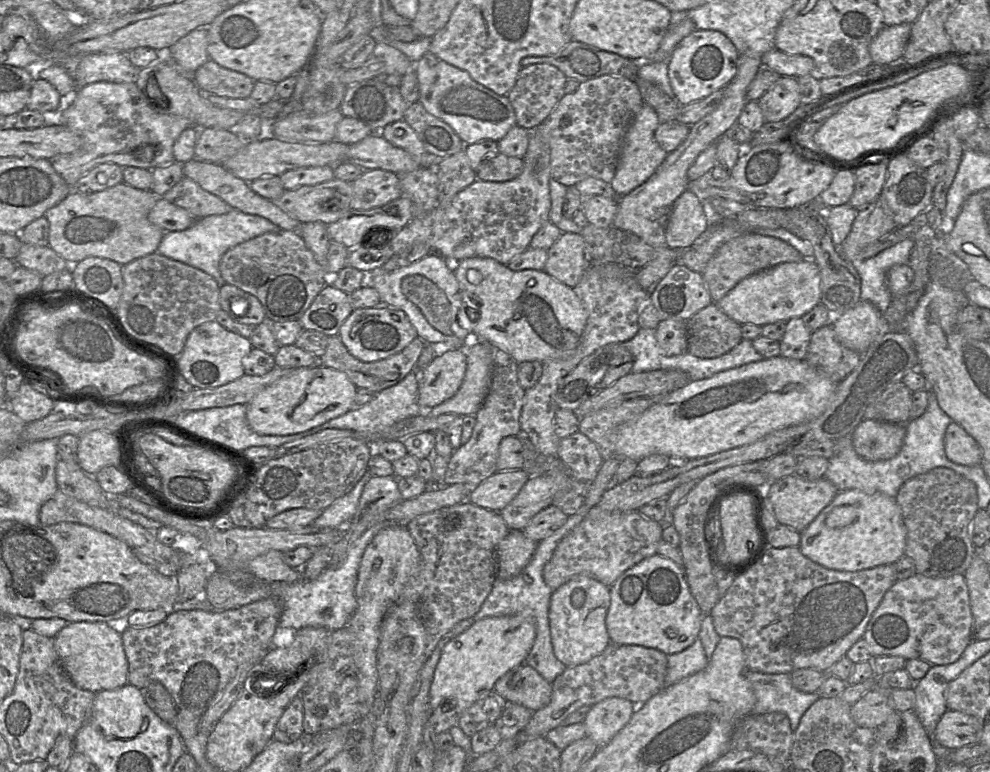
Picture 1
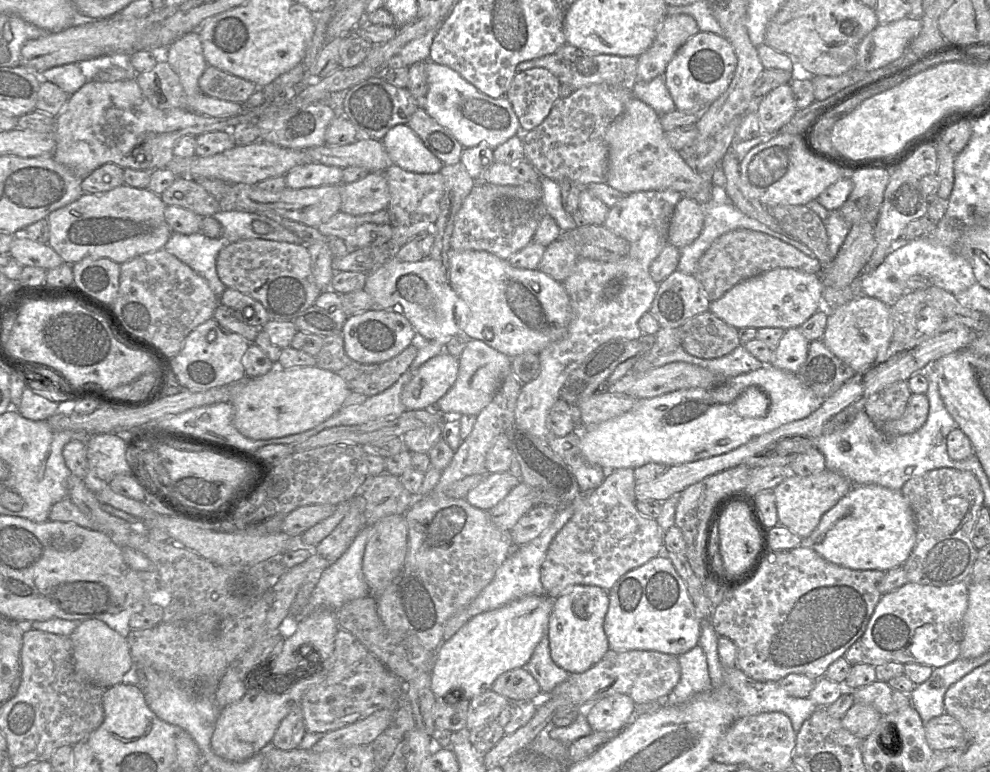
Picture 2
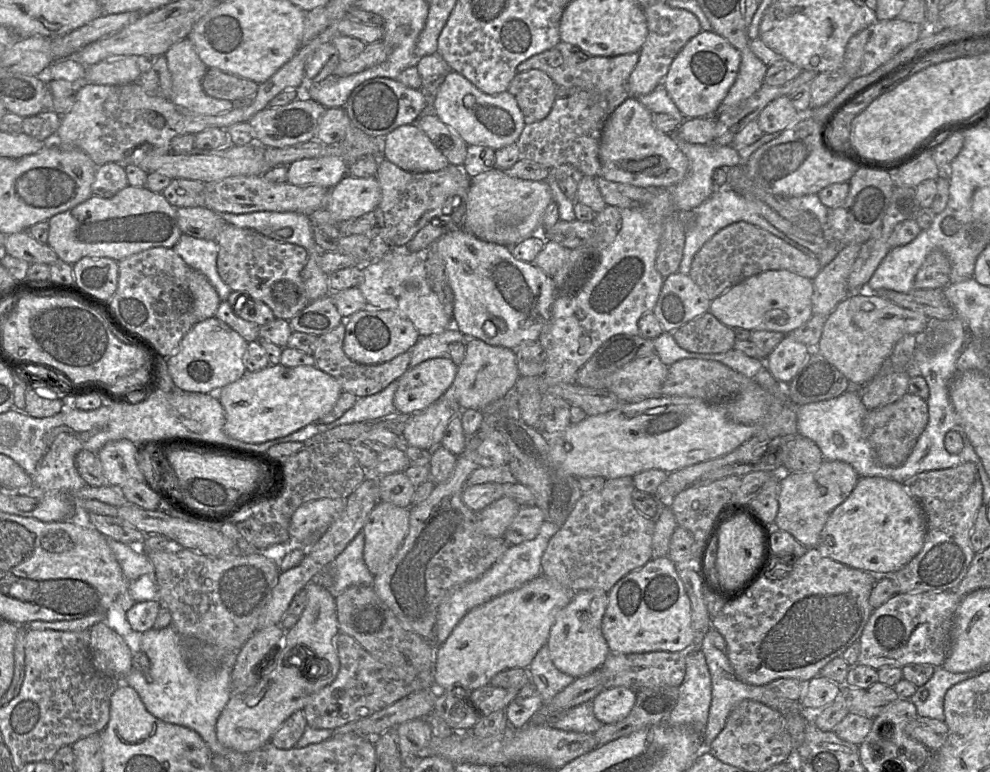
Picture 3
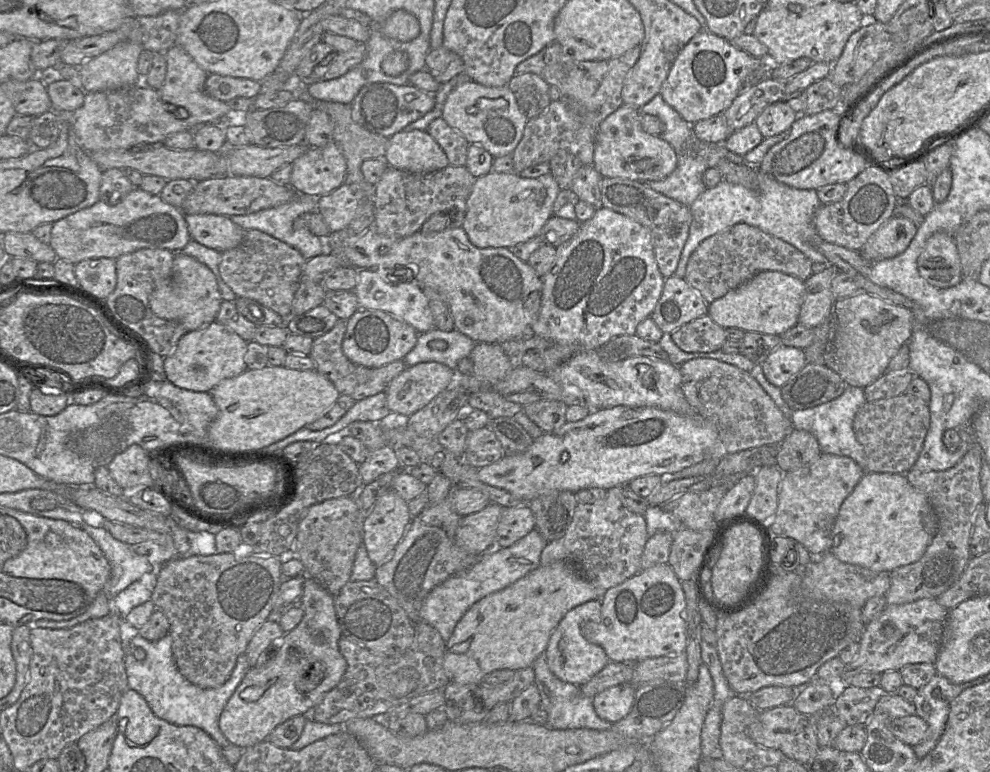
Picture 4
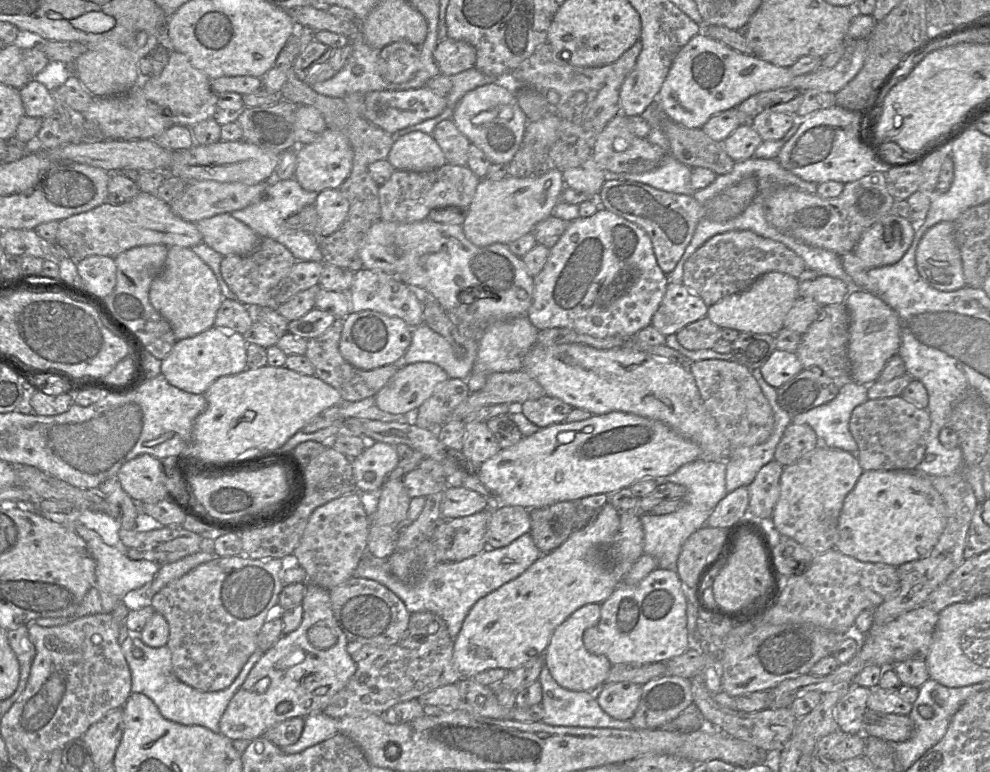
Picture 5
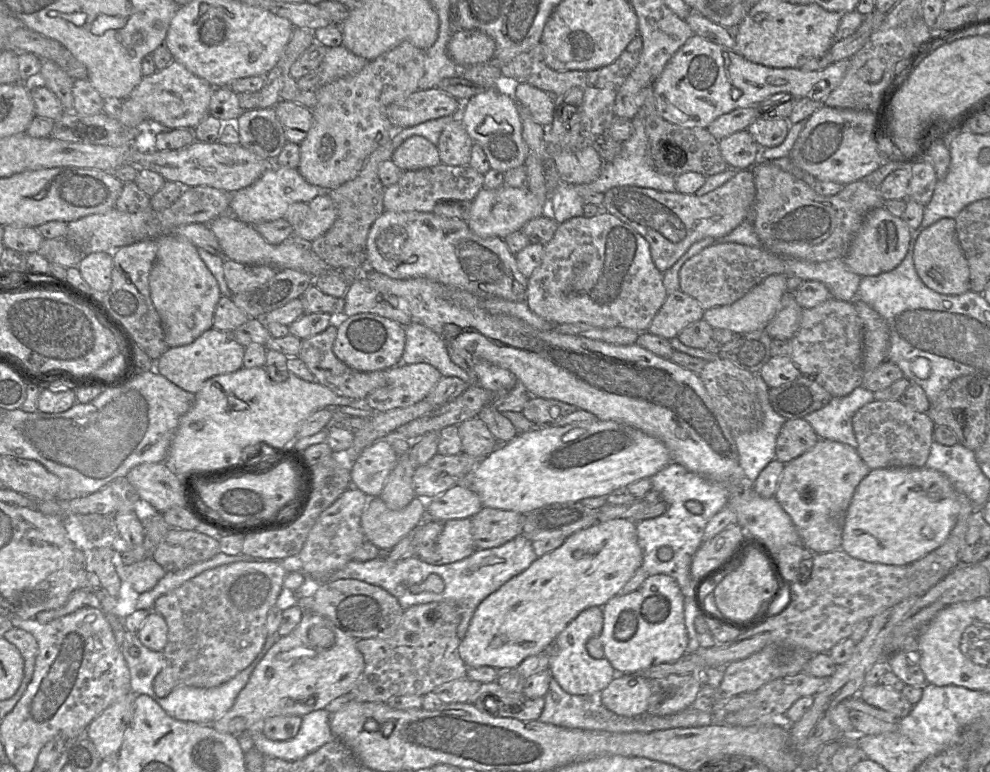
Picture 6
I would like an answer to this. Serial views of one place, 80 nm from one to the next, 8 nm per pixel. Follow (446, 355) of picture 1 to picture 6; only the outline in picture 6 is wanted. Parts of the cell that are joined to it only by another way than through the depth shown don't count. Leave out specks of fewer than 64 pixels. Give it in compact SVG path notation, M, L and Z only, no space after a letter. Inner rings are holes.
M399 363L386 371L386 384L365 398L374 412L404 408L425 399L442 374L427 363Z

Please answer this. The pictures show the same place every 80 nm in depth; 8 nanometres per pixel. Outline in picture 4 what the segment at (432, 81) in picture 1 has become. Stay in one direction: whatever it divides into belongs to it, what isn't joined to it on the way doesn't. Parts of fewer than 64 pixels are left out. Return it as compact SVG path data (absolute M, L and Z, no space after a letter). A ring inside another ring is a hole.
M470 78L450 92L444 103L441 118L461 133L469 144L482 146L494 158L513 153L528 122L508 85L487 87Z

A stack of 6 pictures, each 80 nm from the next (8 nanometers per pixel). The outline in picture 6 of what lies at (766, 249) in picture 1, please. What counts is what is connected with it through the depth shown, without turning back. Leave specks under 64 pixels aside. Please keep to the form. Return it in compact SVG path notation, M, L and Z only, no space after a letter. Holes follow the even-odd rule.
M720 243L708 246L682 266L679 273L680 290L696 299L706 311L734 303L774 274L786 275L783 257L765 248L738 243Z

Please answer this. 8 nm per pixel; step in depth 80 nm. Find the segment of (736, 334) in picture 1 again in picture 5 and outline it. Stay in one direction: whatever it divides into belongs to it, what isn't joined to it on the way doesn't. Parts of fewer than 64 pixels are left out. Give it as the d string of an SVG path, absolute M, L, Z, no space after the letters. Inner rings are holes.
M706 316L680 329L675 335L681 346L688 350L712 349L722 338L721 328Z

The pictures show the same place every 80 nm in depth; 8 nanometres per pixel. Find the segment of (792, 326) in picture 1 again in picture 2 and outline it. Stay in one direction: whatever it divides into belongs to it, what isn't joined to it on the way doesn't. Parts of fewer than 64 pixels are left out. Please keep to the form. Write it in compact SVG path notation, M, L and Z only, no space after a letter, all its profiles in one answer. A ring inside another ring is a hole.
M789 328L776 345L771 363L764 364L796 374L806 360L809 343L798 328Z

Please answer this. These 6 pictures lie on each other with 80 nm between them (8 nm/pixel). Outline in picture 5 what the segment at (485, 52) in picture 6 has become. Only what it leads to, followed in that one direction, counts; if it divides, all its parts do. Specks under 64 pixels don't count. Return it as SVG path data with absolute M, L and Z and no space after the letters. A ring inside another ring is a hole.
M446 38L433 52L440 74L452 77L475 66L476 50L464 41Z

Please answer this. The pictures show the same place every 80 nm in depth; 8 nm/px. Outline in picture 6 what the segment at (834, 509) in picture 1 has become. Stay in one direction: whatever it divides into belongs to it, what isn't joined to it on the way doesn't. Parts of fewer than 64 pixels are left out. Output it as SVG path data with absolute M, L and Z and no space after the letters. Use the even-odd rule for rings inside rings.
M926 467L870 470L853 493L840 549L867 562L911 564L941 546L949 536L960 510L958 493L946 475Z

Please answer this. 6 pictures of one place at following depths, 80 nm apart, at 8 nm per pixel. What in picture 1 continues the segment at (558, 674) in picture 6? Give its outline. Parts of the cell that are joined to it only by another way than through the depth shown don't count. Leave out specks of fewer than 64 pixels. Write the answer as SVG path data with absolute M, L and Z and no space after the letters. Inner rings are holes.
M578 575L553 591L549 608L551 642L556 658L566 667L575 667L600 655L611 643L606 628L606 616L610 607L610 587L588 575Z

